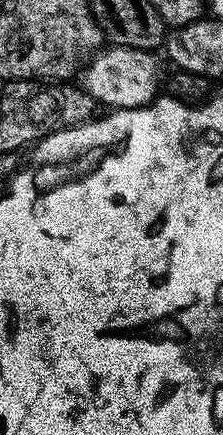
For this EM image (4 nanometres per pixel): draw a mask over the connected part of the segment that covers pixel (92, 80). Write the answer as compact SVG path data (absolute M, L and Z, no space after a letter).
M111 44L100 49L94 56L96 58L88 66L86 63L82 67L81 86L95 97L96 103L103 105L104 102L107 108L124 110L148 106L150 102L155 101L161 90L161 74L159 78L159 62L152 51Z

